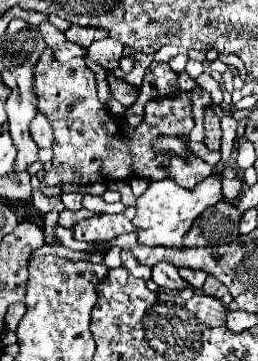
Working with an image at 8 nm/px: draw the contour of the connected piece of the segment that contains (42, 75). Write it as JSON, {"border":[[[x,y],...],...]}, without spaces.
{"border":[[[45,48],[39,62],[33,66],[35,74],[35,96],[37,96],[37,112],[47,116],[55,146],[53,146],[53,170],[45,174],[47,184],[95,184],[111,180],[127,180],[127,178],[145,178],[149,182],[173,178],[179,186],[191,190],[201,180],[213,174],[213,168],[195,156],[189,148],[189,162],[183,160],[173,150],[155,152],[153,140],[161,138],[161,134],[181,138],[185,146],[189,146],[189,132],[195,126],[193,120],[193,104],[185,94],[177,94],[173,98],[163,96],[149,100],[145,104],[145,114],[141,124],[131,126],[123,116],[107,110],[97,96],[97,84],[93,72],[85,68],[69,68],[67,64],[55,62],[51,58],[51,50]]]}

